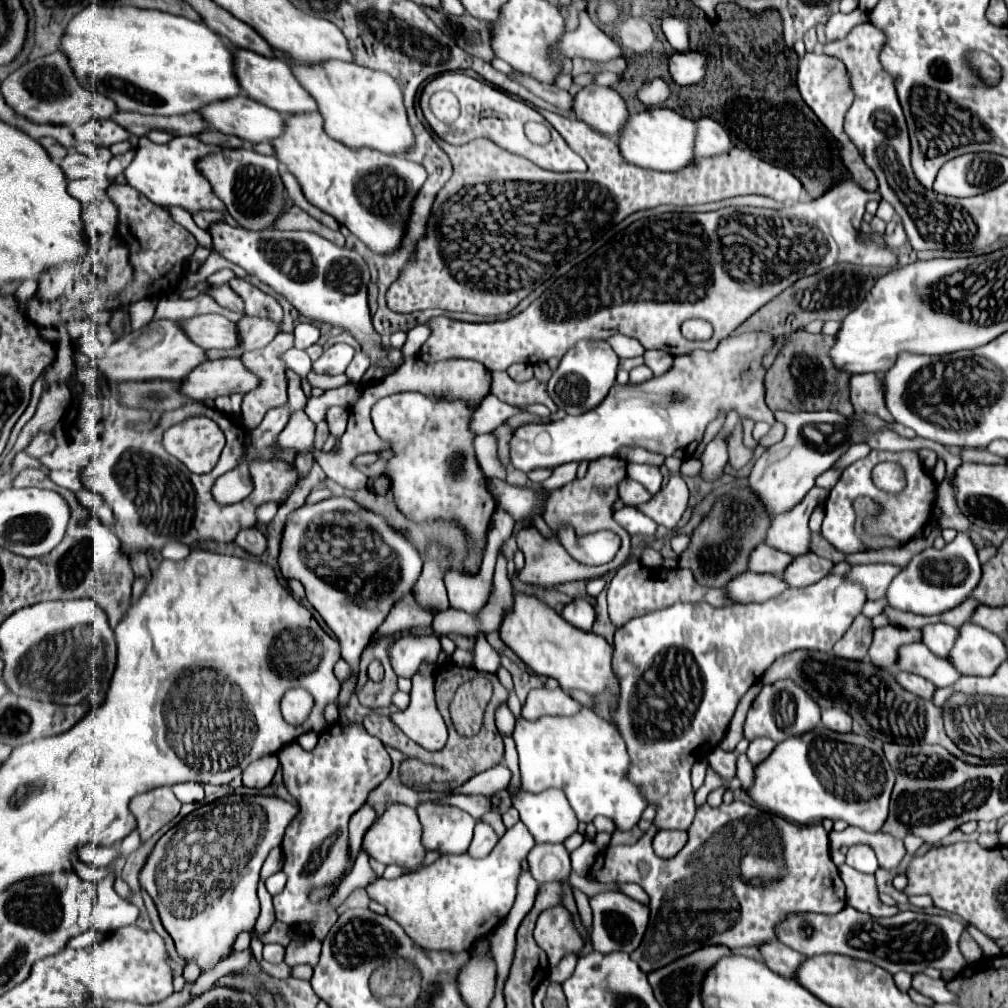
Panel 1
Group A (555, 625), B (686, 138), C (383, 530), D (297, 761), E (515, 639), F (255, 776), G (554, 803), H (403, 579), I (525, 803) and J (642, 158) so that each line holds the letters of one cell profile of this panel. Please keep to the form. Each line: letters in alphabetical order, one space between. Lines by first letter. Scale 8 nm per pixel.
A E
B J
C H
D
F
G I

